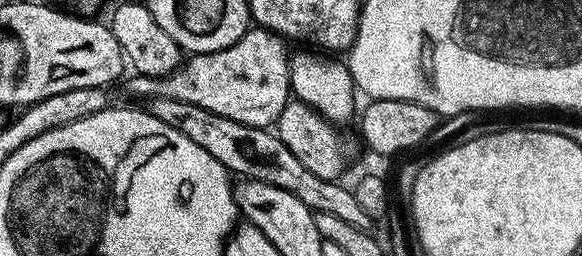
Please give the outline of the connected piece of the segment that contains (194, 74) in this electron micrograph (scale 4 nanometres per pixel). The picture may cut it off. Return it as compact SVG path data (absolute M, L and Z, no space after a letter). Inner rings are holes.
M256 25L246 31L244 37L236 45L230 46L226 50L214 51L211 54L193 54L172 74L160 78L148 78L146 75L139 74L132 75L132 78L129 79L128 77L123 82L123 85L125 84L124 89L134 97L144 97L144 99L160 96L188 101L189 104L198 105L202 109L208 109L209 112L228 117L229 120L238 121L240 124L269 130L277 124L280 113L284 113L286 104L292 99L289 75L291 52L286 51L286 46L288 43L283 36Z

